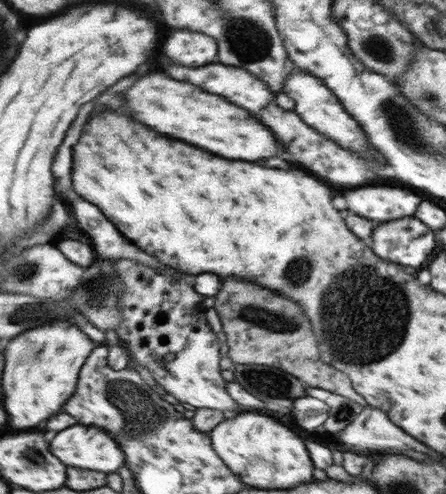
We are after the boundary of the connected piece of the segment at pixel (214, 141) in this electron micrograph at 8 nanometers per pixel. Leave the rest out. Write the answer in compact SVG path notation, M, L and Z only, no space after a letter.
M149 74L139 78L133 88L125 90L125 96L129 100L127 106L131 108L131 116L137 116L137 120L163 134L187 140L189 144L195 144L219 156L255 162L273 158L283 152L283 146L279 144L271 128L261 124L261 120L251 116L245 108L225 100L219 94L209 94L195 84L173 80L167 74Z

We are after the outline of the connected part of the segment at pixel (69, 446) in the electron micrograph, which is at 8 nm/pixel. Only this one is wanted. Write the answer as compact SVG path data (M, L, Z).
M79 424L59 432L51 442L51 452L67 466L99 472L117 472L127 462L127 454L109 432Z

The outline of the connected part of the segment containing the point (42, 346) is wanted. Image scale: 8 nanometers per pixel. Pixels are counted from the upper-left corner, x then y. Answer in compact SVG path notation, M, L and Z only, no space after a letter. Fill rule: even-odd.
M57 320L40 326L15 338L7 346L5 396L11 426L15 430L35 428L63 412L65 402L77 392L80 372L96 347L91 337L75 321Z

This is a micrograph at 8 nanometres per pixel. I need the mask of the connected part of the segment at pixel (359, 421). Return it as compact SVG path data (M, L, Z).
M365 406L363 412L351 421L351 426L335 436L335 442L341 450L359 452L359 450L381 450L381 452L395 452L395 450L417 450L425 452L425 446L403 430L393 426L385 412Z

